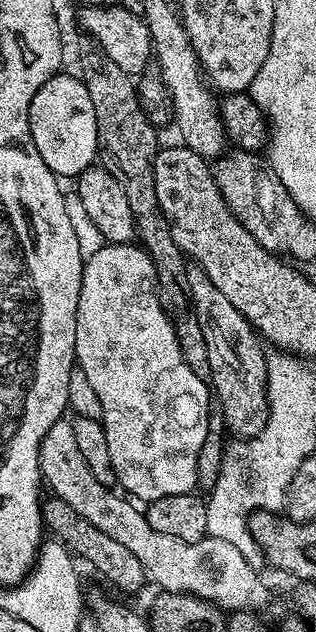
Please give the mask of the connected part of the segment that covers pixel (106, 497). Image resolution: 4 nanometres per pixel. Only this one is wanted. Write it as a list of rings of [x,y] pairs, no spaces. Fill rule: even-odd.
[[[63,420],[52,424],[52,428],[48,428],[48,432],[40,444],[40,466],[48,490],[50,486],[49,493],[53,497],[64,500],[64,504],[68,504],[68,508],[72,508],[72,512],[84,516],[84,520],[88,520],[88,524],[96,524],[96,528],[100,528],[100,532],[105,532],[108,536],[112,536],[112,540],[124,544],[124,548],[128,548],[128,552],[132,552],[136,556],[136,560],[140,560],[140,564],[146,569],[147,579],[151,583],[155,582],[159,591],[168,594],[191,594],[222,607],[226,612],[257,611],[258,606],[264,605],[269,600],[270,594],[266,591],[261,576],[246,563],[247,555],[238,546],[228,544],[228,540],[216,540],[209,536],[201,538],[198,542],[185,542],[176,540],[176,536],[164,536],[164,532],[156,532],[156,528],[152,528],[152,524],[148,524],[145,513],[129,497],[123,496],[121,493],[113,494],[115,491],[111,487],[102,486],[100,480],[96,480],[96,476],[92,476],[92,470],[85,463],[84,456],[80,456],[80,448],[76,445],[73,421]]]

